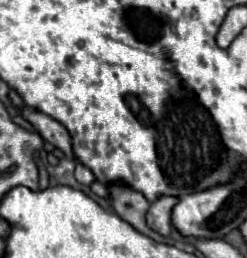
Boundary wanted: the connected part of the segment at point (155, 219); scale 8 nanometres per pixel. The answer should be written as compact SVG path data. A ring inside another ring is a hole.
M164 196L164 198L158 198L156 202L150 204L150 210L146 214L146 222L148 226L158 232L160 236L168 238L170 232L172 232L172 224L170 224L170 212L172 212L172 206L174 206L176 198L172 196Z

